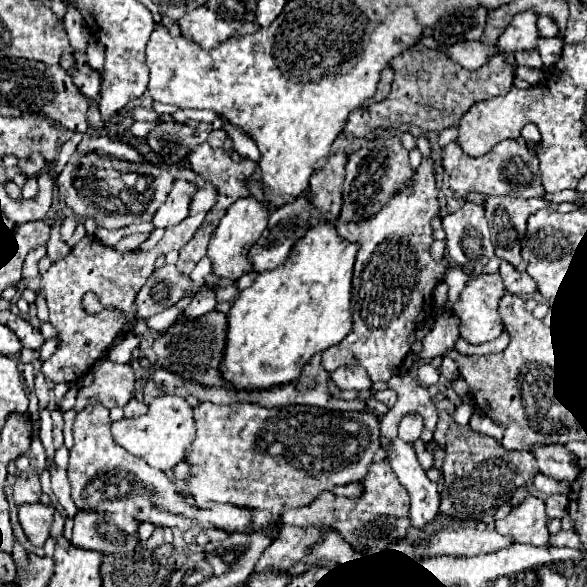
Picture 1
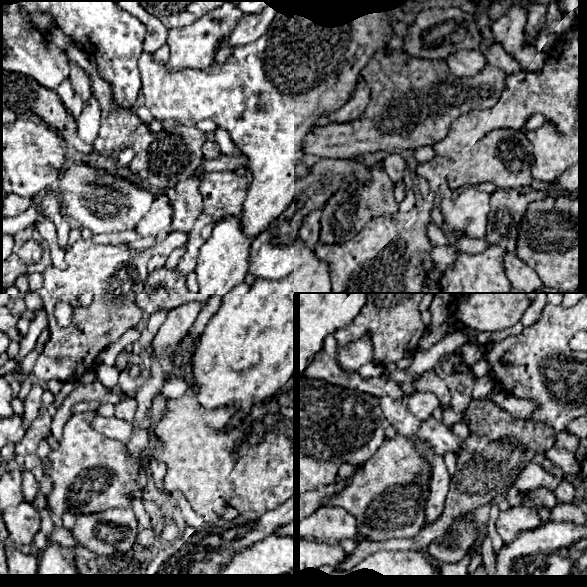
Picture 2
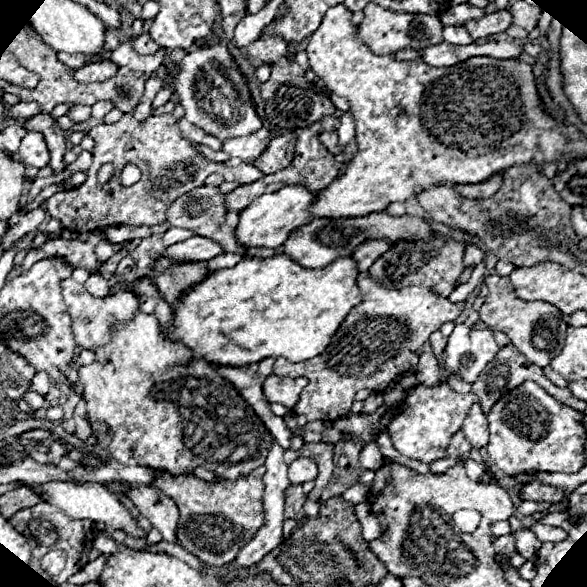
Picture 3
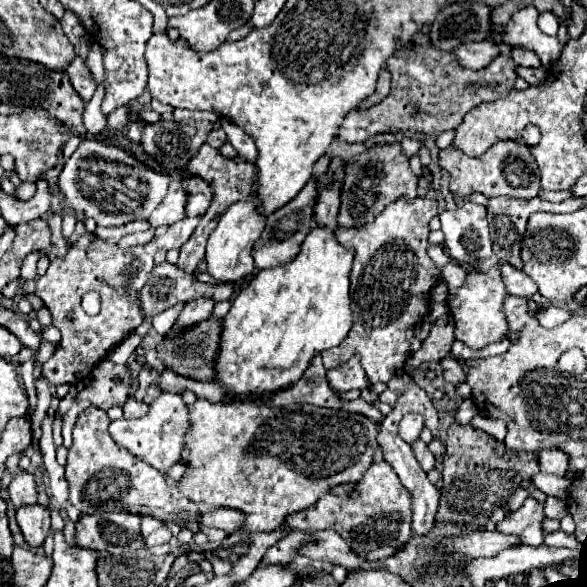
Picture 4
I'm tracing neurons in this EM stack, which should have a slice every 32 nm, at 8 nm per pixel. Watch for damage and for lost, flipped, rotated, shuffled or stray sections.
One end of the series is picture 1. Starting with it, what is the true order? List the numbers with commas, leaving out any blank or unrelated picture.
1, 4, 3, 2

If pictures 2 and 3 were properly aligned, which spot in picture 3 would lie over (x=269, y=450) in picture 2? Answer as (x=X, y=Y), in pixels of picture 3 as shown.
(x=158, y=415)

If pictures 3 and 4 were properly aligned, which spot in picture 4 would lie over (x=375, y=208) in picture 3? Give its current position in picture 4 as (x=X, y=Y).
(x=304, y=176)

